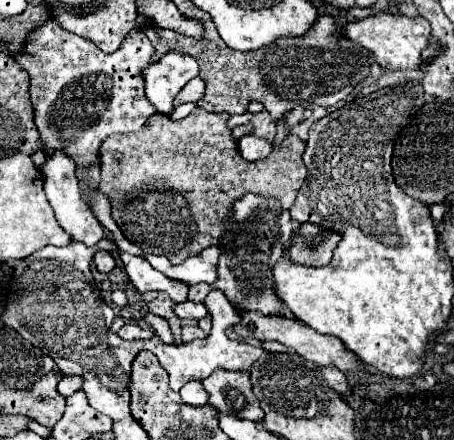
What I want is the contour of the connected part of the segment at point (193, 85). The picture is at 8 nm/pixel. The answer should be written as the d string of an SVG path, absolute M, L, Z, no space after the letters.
M197 76L197 78L193 78L193 80L179 92L179 96L175 98L175 106L185 104L185 102L197 102L197 100L203 96L203 92L205 92L205 84L203 84L203 80Z

